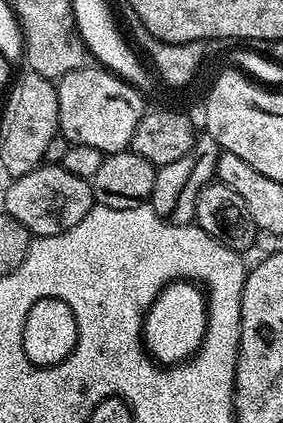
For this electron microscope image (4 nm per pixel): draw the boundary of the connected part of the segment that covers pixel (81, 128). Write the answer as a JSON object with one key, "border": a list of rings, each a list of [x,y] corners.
{"border":[[[85,67],[70,71],[59,78],[58,95],[59,132],[73,145],[98,147],[106,155],[127,150],[140,118],[146,112],[145,98],[132,85],[103,67]]]}

